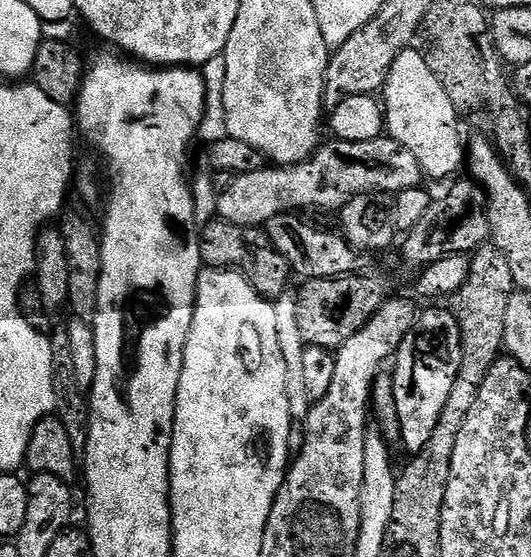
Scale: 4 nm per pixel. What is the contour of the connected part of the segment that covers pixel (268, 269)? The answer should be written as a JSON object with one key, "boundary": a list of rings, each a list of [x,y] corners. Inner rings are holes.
{"boundary":[[[213,218],[204,227],[202,225],[199,251],[206,267],[236,268],[265,299],[277,300],[290,287],[289,278],[293,273],[288,261],[271,247],[266,233],[258,227],[234,225],[223,219]]]}

